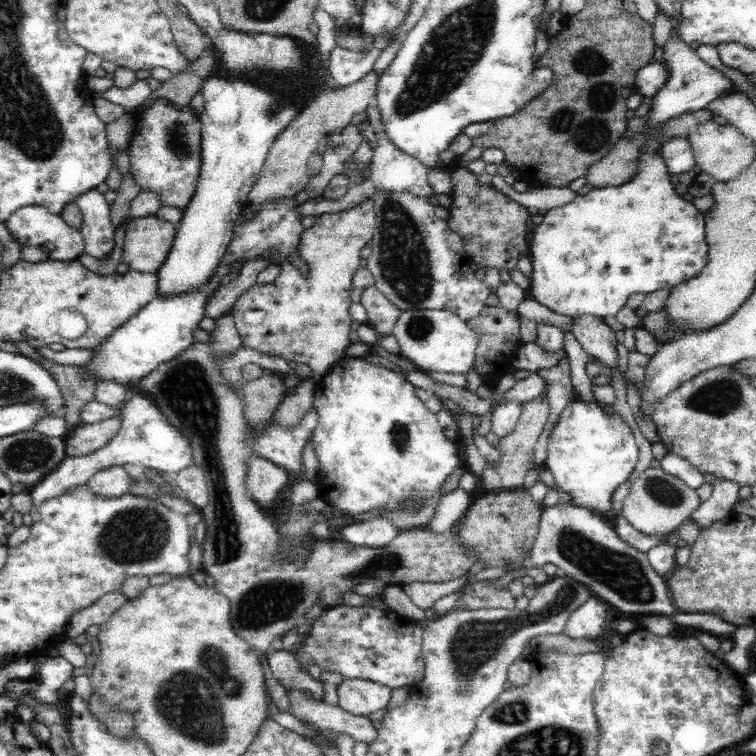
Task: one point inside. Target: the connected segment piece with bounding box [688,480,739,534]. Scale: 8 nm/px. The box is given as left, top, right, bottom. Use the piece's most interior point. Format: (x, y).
(725, 493)

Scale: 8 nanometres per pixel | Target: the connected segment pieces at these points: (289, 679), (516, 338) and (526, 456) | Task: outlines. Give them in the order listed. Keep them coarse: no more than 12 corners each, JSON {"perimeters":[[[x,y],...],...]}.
{"perimeters":[[[284,649],[266,656],[268,669],[287,692],[326,693],[315,672],[303,672],[298,659]],[[486,305],[469,327],[477,334],[473,366],[497,385],[523,345],[516,311]],[[546,392],[525,402],[499,441],[502,487],[518,489],[548,422]]]}

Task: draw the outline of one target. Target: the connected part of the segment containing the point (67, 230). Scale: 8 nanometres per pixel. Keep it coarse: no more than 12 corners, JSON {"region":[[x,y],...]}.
{"region":[[24,206],[6,220],[22,246],[54,242],[58,260],[78,259],[86,243],[44,206]]}

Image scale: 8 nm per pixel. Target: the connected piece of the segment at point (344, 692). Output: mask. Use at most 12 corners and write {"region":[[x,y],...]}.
{"region":[[344,679],[338,706],[367,716],[386,708],[392,689]]}

